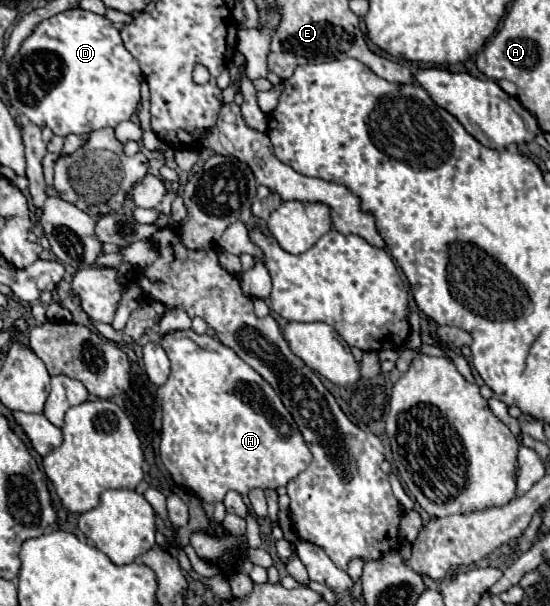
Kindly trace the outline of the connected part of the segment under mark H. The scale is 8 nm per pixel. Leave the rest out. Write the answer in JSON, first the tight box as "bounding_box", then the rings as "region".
{"bounding_box":[158,330,312,504],"region":[[[184,330],[164,334],[162,340],[160,340],[160,344],[162,344],[162,348],[166,350],[166,354],[168,354],[170,362],[172,362],[170,378],[166,380],[164,386],[158,388],[158,404],[160,404],[160,408],[162,408],[160,458],[162,458],[164,466],[166,466],[166,470],[170,472],[172,480],[174,480],[178,486],[188,488],[188,490],[196,492],[204,502],[214,504],[214,502],[222,502],[224,496],[226,496],[226,492],[230,492],[230,490],[234,490],[234,492],[238,492],[238,494],[248,494],[252,488],[262,488],[262,490],[266,490],[266,488],[286,486],[292,478],[296,478],[296,476],[310,464],[312,454],[310,454],[306,442],[302,440],[302,434],[300,434],[300,430],[296,428],[296,424],[294,424],[290,412],[284,408],[280,396],[274,392],[274,388],[272,388],[256,370],[252,370],[244,360],[240,360],[240,356],[236,356],[236,352],[232,352],[232,348],[228,348],[228,346],[224,346],[224,344],[212,340],[212,338],[206,338],[206,336],[202,336],[202,346],[200,346],[200,342],[196,342],[194,338],[186,336]]]}

